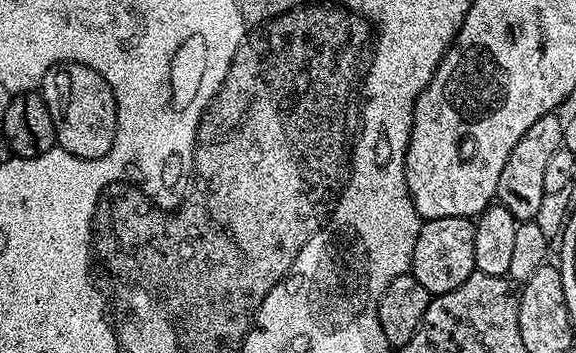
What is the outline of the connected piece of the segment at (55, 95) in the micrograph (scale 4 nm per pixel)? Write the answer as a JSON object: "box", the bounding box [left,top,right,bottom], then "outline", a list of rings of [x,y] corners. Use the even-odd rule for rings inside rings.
{"box":[39,63,117,159],"outline":[[[56,63],[40,79],[39,94],[45,98],[55,125],[57,146],[64,154],[98,159],[108,153],[117,132],[117,102],[111,85],[95,69],[78,63]]]}

